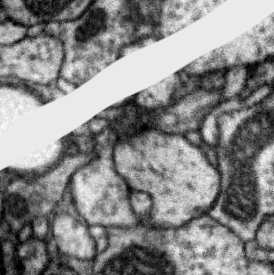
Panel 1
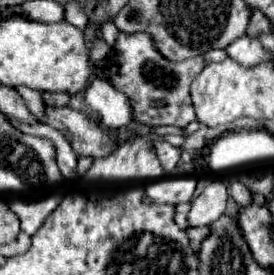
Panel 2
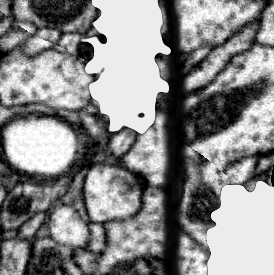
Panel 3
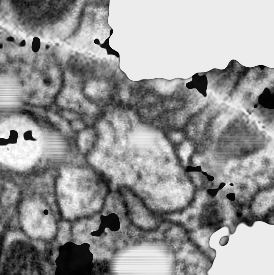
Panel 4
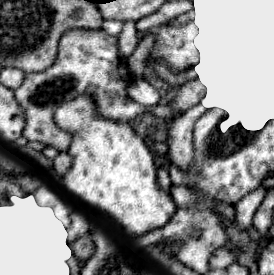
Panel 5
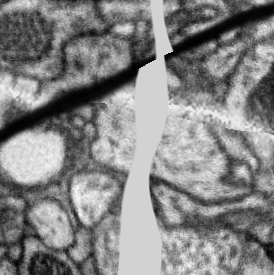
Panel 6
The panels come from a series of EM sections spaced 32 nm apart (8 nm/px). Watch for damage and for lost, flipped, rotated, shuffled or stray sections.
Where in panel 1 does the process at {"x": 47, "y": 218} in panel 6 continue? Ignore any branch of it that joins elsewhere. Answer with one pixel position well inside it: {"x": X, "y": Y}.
{"x": 72, "y": 238}

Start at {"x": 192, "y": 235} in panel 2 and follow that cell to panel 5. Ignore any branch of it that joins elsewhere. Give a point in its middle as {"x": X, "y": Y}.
{"x": 84, "y": 244}

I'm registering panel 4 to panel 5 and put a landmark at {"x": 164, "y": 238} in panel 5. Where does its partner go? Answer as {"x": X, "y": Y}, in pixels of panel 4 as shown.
{"x": 182, "y": 218}

